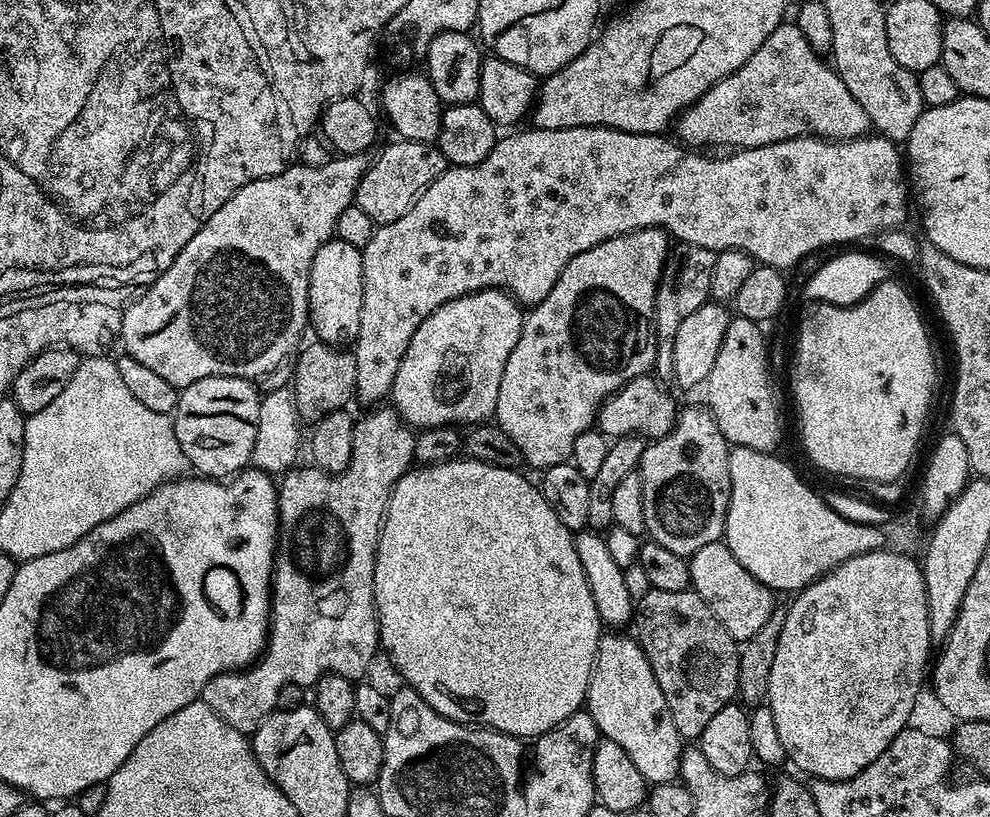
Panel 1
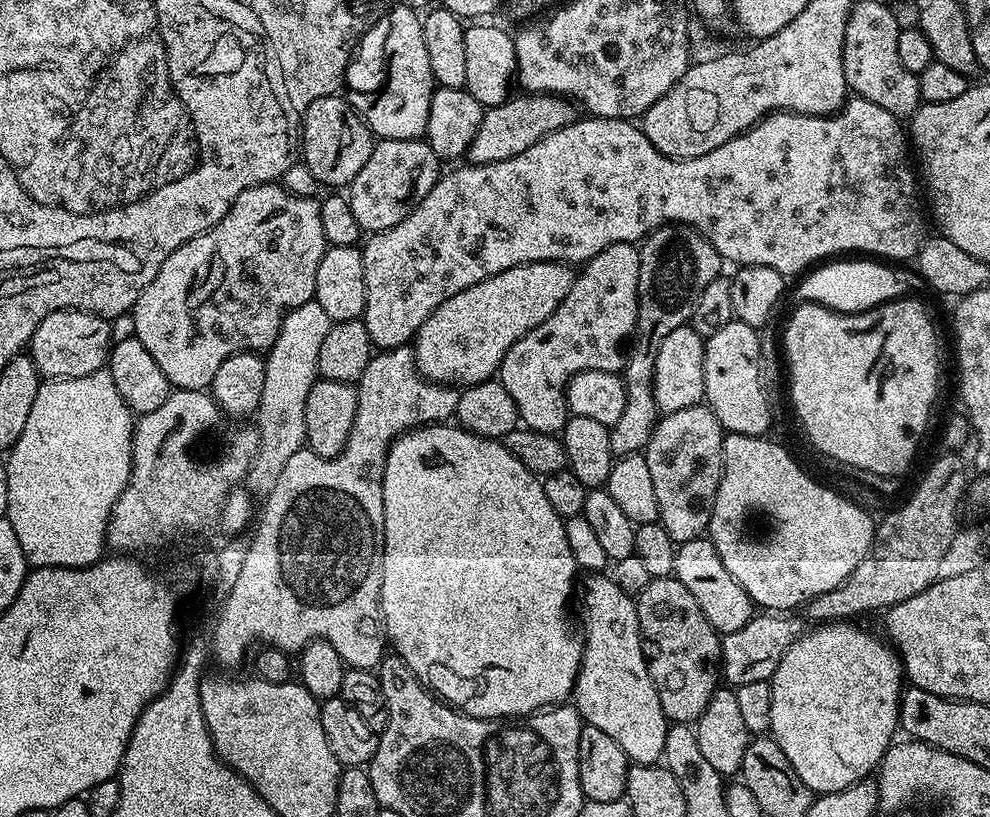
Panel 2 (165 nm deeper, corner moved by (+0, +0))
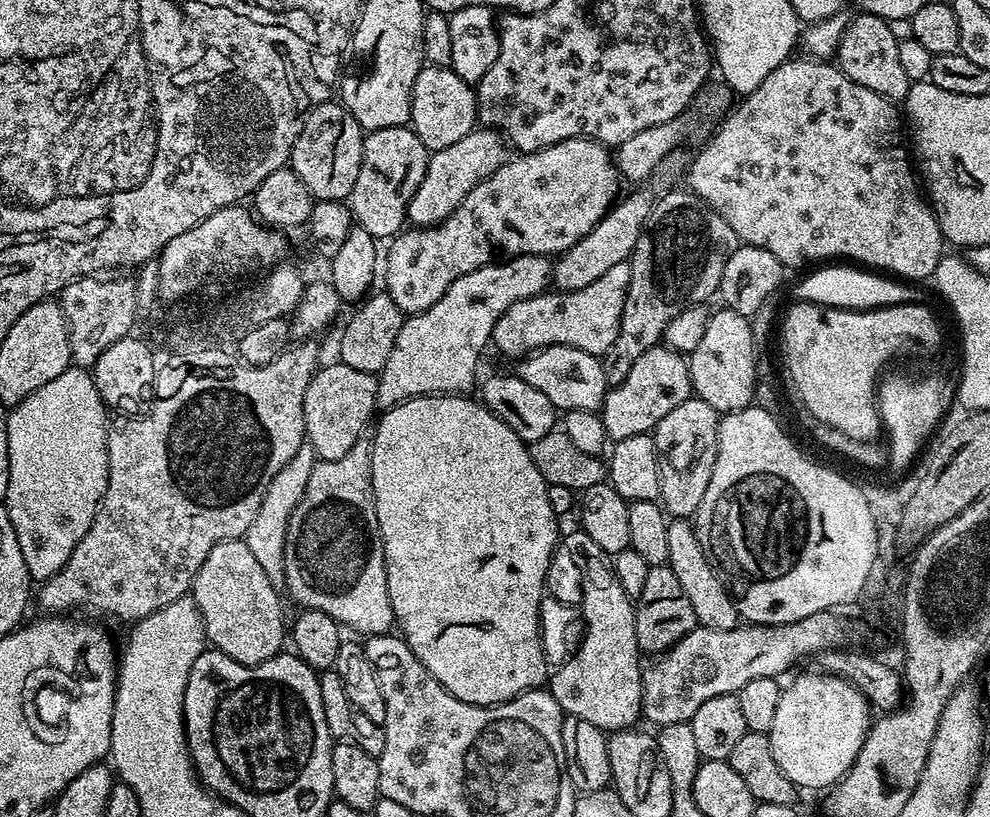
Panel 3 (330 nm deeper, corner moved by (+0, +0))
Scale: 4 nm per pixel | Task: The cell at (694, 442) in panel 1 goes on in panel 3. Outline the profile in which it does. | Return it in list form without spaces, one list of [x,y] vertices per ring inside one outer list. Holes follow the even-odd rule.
[[[690,398],[682,402],[682,406],[674,406],[654,429],[660,475],[659,503],[669,517],[695,517],[706,486],[710,486],[710,474],[714,474],[721,419],[721,413],[716,412],[710,402]]]

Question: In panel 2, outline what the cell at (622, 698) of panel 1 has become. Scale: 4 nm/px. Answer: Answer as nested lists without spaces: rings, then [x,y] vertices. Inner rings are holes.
[[[588,574],[583,577],[582,588],[596,588],[592,596],[582,596],[584,606],[585,636],[582,636],[580,673],[576,675],[576,685],[572,688],[571,699],[579,710],[585,724],[598,726],[609,738],[614,738],[618,746],[628,755],[632,764],[654,764],[664,755],[666,734],[670,722],[664,716],[662,702],[658,702],[658,690],[648,673],[646,648],[640,635],[640,623],[636,613],[636,602],[628,596],[608,574]]]

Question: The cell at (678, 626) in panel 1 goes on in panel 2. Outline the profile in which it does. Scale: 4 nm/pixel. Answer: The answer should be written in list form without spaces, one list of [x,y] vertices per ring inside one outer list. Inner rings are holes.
[[[658,576],[651,580],[635,597],[636,613],[640,623],[640,635],[646,645],[648,673],[658,690],[658,702],[662,702],[664,716],[672,724],[695,725],[696,719],[706,710],[710,698],[722,684],[722,640],[716,629],[706,622],[694,594],[672,576]]]

